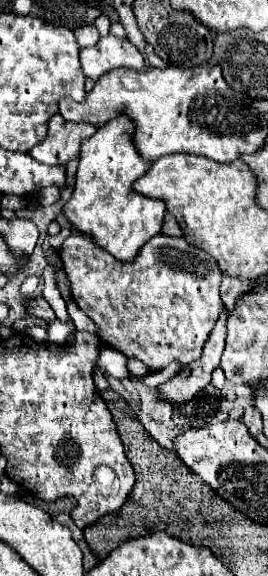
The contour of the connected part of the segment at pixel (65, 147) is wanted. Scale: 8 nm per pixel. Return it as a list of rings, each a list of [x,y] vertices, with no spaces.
[[[53,115],[47,139],[35,145],[29,153],[39,163],[65,165],[67,161],[79,157],[81,143],[89,139],[95,131],[97,127],[91,127],[89,123],[71,123],[65,121],[61,115]]]

